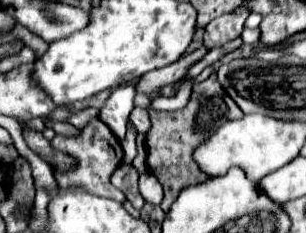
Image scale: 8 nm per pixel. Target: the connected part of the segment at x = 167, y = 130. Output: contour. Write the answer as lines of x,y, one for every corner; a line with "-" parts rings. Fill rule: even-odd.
215,73
209,79
205,79
203,83
197,83
193,87
191,99
185,109
173,111
173,113
149,111
151,131
147,133
147,141
145,141
147,143
147,169
149,169
149,173
153,173
159,179
159,183
165,189
165,199
161,203
161,209
165,213
169,211
169,207
173,205
173,201
177,199
181,189
185,189
189,185
197,185
207,179
207,175
193,161
195,147
199,147
203,141
207,141
217,131
217,127
221,127
223,123
241,119
241,117
243,117
243,111
227,95
227,91
223,91
219,81
215,79

